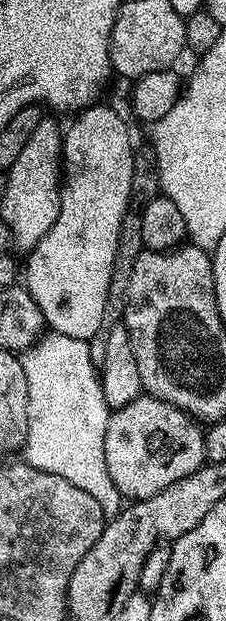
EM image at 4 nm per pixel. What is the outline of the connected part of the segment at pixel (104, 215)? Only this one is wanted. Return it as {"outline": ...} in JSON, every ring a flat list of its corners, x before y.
{"outline":[[102,102,96,103,94,106,88,106,74,117,75,120,63,132,63,162,61,165,61,187,59,190,59,213,57,214,57,222,53,222,53,226,49,230,49,234,45,234,45,238,41,238,41,242,30,249,27,260,27,281,25,287,31,296,37,302,37,306,41,310,46,327,52,332,60,332,69,338,81,338,90,341,92,337,100,331,102,315,105,311,107,295,109,294,110,278,114,270,114,258,118,248,118,234,121,230,122,218,132,203,131,196,131,179,134,172,135,152,131,148,131,136,127,133,127,124,114,112,111,108,106,108]]}

